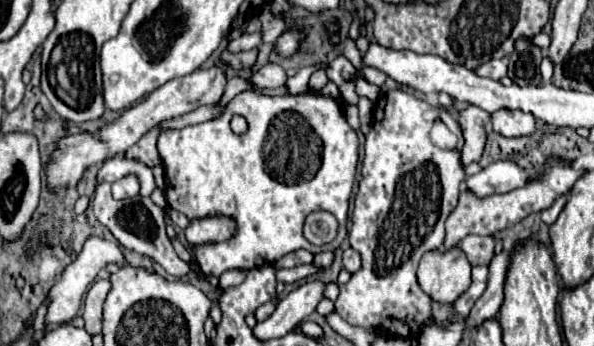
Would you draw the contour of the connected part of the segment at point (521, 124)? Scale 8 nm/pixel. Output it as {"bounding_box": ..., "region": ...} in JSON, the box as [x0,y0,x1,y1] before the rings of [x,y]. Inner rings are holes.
{"bounding_box":[491,109,535,137],"region":[[[499,109],[491,115],[491,121],[493,129],[503,137],[523,137],[535,133],[535,117],[531,117],[531,113]]]}

